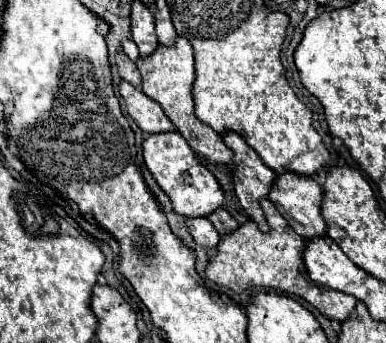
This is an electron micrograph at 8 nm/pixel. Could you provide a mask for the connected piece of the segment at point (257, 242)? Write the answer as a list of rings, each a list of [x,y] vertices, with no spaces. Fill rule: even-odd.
[[[262,199],[262,211],[270,225],[270,231],[262,233],[254,221],[248,221],[240,225],[234,233],[222,235],[218,243],[218,253],[206,267],[208,279],[236,293],[250,289],[250,287],[266,287],[266,289],[276,289],[282,293],[298,295],[306,299],[312,307],[316,307],[328,319],[340,321],[340,323],[346,321],[356,307],[356,299],[352,295],[326,289],[326,287],[318,287],[316,283],[312,283],[308,279],[308,273],[304,269],[304,259],[302,259],[306,241],[286,223],[286,219],[280,215],[280,211],[270,199]]]

